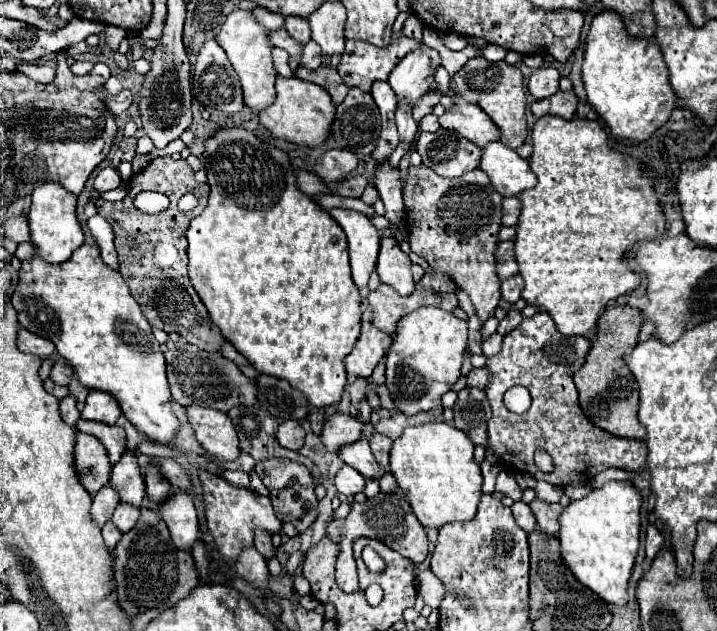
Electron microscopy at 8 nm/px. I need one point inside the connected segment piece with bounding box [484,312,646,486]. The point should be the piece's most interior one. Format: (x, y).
(535, 355)

